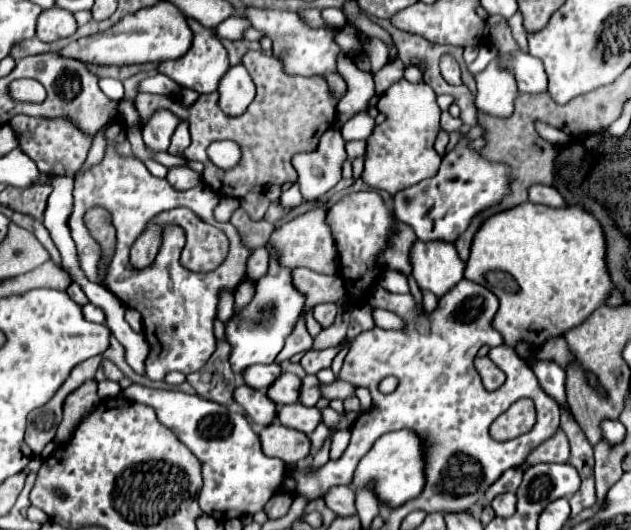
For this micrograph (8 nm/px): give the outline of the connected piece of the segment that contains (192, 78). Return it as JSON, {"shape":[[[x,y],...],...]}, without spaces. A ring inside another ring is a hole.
{"shape":[[[188,18],[190,22],[190,28],[194,32],[194,46],[190,46],[190,50],[176,58],[176,60],[170,60],[170,62],[164,62],[158,66],[158,72],[160,74],[166,74],[168,78],[172,78],[176,84],[180,84],[182,88],[190,88],[190,90],[196,90],[198,94],[210,94],[218,88],[218,82],[220,78],[224,76],[224,72],[230,68],[228,64],[228,54],[224,50],[224,46],[220,44],[218,36],[216,36],[216,30],[214,28],[204,28],[202,24],[198,24],[198,20],[192,20]]]}

